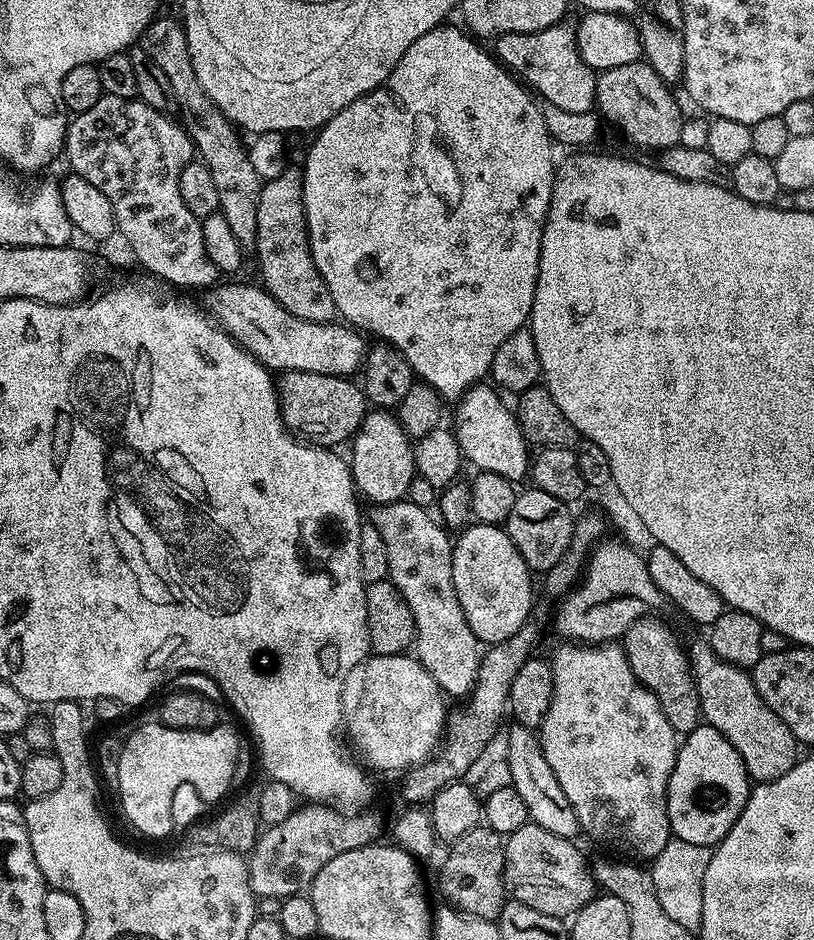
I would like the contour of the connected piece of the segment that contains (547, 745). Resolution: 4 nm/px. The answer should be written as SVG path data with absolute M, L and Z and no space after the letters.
M568 642L560 647L564 648L558 649L556 657L551 657L550 660L554 690L550 706L538 729L542 754L546 754L546 762L550 762L550 770L554 770L554 778L558 778L558 786L562 786L566 798L570 798L570 806L574 806L574 814L578 814L578 822L585 833L589 832L598 843L613 848L616 851L613 853L619 854L629 861L651 862L658 854L662 854L666 842L673 839L668 817L668 783L676 761L678 733L672 729L670 722L666 722L666 714L662 714L662 706L658 706L658 698L655 694L646 686L642 686L642 682L638 682L638 678L634 678L634 670L630 670L630 662L619 643L578 644Z

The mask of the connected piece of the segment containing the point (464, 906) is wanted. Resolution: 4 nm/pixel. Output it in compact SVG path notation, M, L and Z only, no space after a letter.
M481 826L470 830L447 849L444 869L440 872L440 888L451 907L479 920L499 921L506 903L504 890L504 840L494 829Z

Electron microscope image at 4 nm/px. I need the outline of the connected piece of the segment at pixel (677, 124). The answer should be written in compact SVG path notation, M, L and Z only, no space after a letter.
M638 59L626 66L614 66L597 75L594 108L611 127L613 124L634 147L645 148L648 152L659 154L665 148L677 147L679 134L686 119L685 113L680 113L680 104L672 97L671 92L670 86L651 69L651 66L645 63L643 59Z

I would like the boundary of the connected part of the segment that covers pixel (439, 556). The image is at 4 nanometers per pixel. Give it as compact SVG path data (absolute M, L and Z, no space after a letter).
M406 498L396 500L392 504L378 504L371 509L370 523L382 534L382 542L386 545L386 560L388 562L388 579L406 598L406 606L410 606L410 614L414 614L416 627L416 643L414 655L420 665L428 671L430 678L438 682L445 697L467 697L476 684L482 645L476 639L474 630L470 630L470 622L466 622L466 614L462 614L462 602L458 602L458 590L454 590L454 566L452 565L453 537L449 529L429 509L414 506Z

